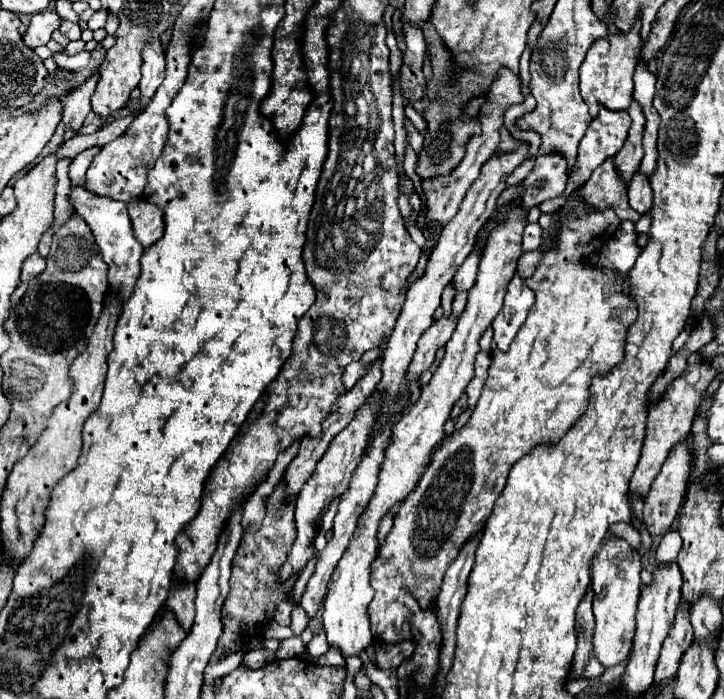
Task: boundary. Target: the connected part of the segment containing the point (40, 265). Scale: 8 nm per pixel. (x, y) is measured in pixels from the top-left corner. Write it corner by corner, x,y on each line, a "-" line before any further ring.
39,253
29,255
29,257
25,259
25,263
23,263
23,269
21,269
21,281
27,283
29,279
37,277
43,269
45,269
45,259
43,259

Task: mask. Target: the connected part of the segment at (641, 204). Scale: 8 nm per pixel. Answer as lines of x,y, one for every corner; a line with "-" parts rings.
635,173
629,183
629,205
637,213
647,213
653,205
653,189
649,185
649,177
643,173

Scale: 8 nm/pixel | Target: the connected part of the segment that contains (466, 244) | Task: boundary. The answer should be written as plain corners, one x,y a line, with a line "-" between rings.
517,141
517,147
513,151
493,153
491,159
487,159
479,179
471,185
471,191
467,191
467,195
465,195
465,199
459,207
459,213
443,229
443,235
439,239
439,247
435,249
435,255
431,255
431,263
427,263
425,275
415,281
415,287
411,287
411,291
407,291
407,299
403,303
401,315
395,323
393,333
391,333
391,343
387,345
387,359
383,359
383,379
379,381
379,387
383,387
385,399
383,399
383,407
379,409
379,413
397,413
405,405
405,401
399,395
407,391
405,371
411,363
417,341
431,327
433,311
441,305
443,289
453,279
459,263
463,263
463,259
471,253
471,247
475,245
475,235
477,235
479,227
483,227
483,223
493,213
499,195
507,189
507,183
505,183
507,177
515,171
515,167
519,167
525,161
525,157
529,153
529,147
531,145
527,141

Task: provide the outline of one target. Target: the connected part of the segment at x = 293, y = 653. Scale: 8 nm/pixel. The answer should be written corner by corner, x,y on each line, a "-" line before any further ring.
291,637
291,639
283,639
281,647
277,649
277,659
289,659
289,657
301,657
305,651
305,645
301,641
301,637

